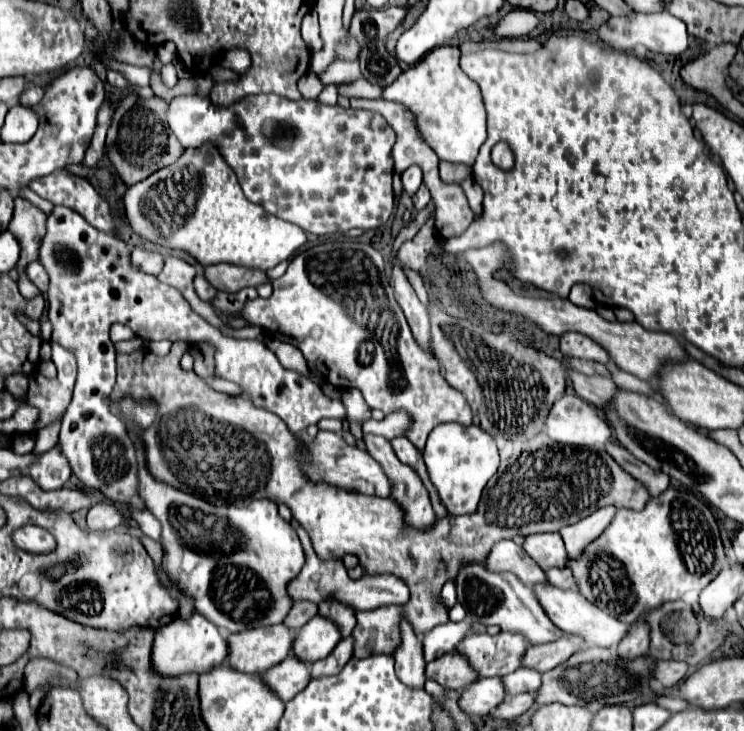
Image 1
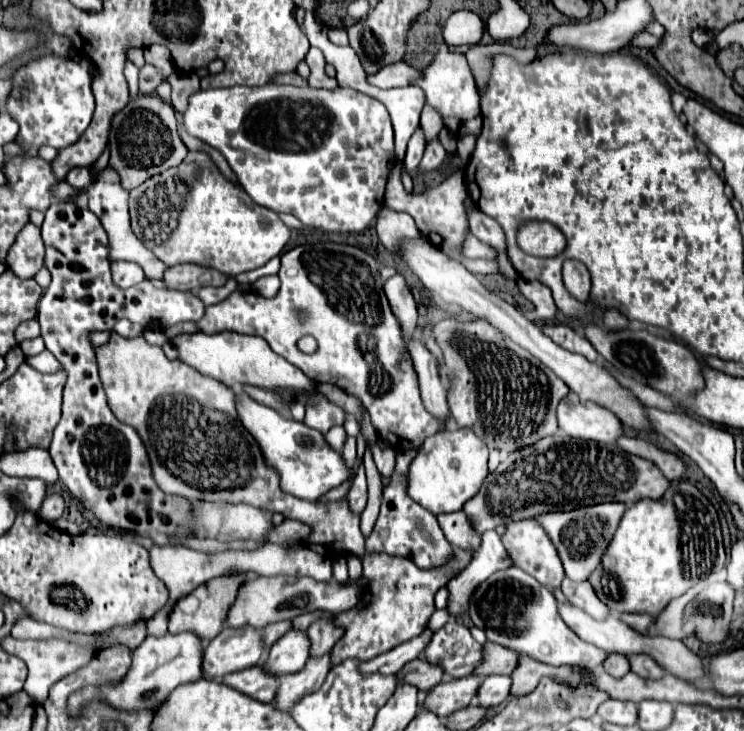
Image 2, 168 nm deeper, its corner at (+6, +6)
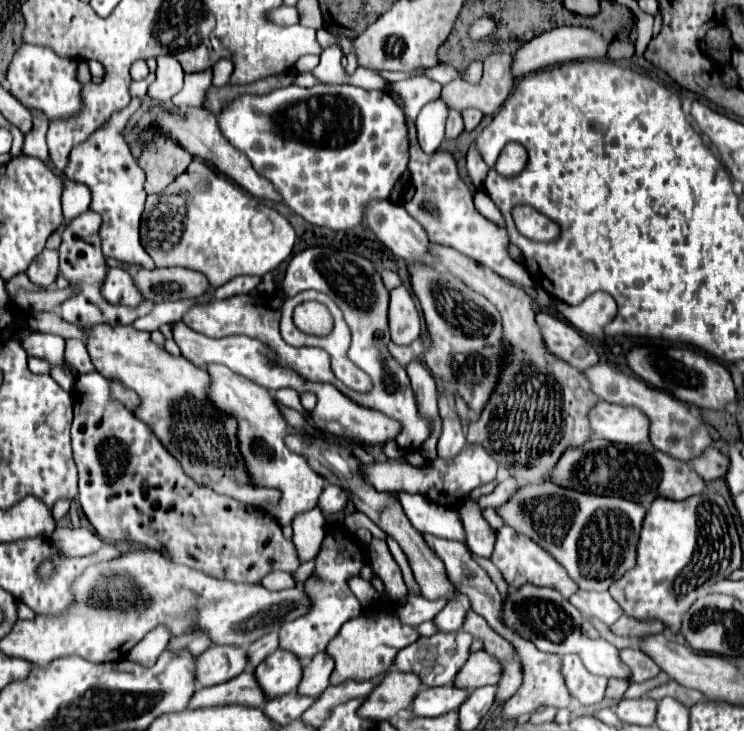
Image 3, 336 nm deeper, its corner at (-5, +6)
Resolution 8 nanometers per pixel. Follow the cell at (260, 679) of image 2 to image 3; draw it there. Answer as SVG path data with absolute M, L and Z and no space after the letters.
M244 671L226 683L202 687L196 691L188 707L212 707L216 703L248 703L250 707L262 707L262 703L266 703L266 693L258 685L256 675L252 671Z

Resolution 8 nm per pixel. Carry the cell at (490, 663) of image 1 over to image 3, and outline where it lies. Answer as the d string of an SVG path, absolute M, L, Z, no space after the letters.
M454 631L454 633L436 633L432 637L420 637L416 643L410 647L404 647L400 655L396 655L396 669L398 671L412 671L422 677L422 683L432 687L432 685L452 685L454 677L458 671L464 667L464 663L470 657L470 645L474 637L464 631Z

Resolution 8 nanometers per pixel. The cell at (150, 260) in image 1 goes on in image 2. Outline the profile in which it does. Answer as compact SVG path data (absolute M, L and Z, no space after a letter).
M125 261L111 263L111 275L113 275L113 283L117 283L117 287L123 287L123 289L133 287L145 279L137 263L125 263Z

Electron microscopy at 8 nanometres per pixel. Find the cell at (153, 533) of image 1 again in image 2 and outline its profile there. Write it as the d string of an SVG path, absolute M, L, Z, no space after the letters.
M275 543L265 545L259 551L237 551L229 547L217 547L217 553L203 553L187 547L159 547L153 545L151 549L151 567L155 575L167 585L169 589L169 603L153 615L153 619L147 621L147 635L165 635L167 633L167 621L169 611L173 611L173 603L181 599L181 595L189 595L193 587L199 587L201 583L221 577L223 573L243 573L243 571L255 571L259 575L311 575L313 579L331 581L333 579L333 565L329 557L323 557L319 553L309 551L307 547L297 547L297 551L283 551L275 547Z

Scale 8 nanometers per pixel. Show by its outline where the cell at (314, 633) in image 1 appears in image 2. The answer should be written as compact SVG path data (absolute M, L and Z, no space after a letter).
M301 631L285 633L269 651L269 657L261 667L269 667L273 675L281 677L287 673L297 673L305 667L309 659L309 637Z

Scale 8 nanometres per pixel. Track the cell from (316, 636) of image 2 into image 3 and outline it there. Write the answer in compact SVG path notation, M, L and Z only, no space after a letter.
M326 651L316 653L304 667L304 677L298 691L304 691L304 695L320 695L330 685L328 679L332 669L334 669L334 659Z

